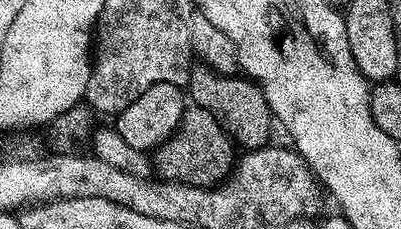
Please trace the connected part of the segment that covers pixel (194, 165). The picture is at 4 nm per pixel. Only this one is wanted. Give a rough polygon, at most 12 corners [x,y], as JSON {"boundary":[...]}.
{"boundary":[[185,106],[153,150],[164,181],[214,187],[235,146],[204,111]]}

